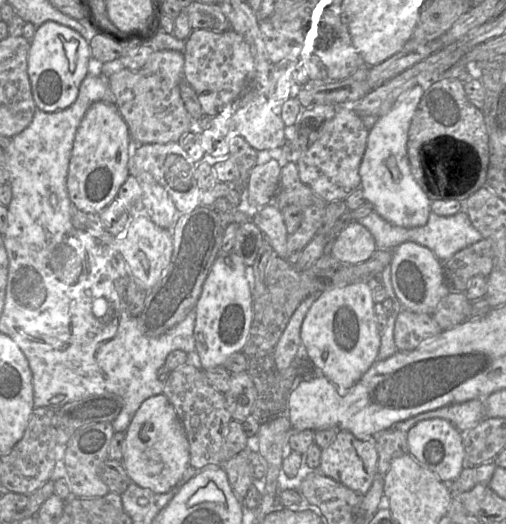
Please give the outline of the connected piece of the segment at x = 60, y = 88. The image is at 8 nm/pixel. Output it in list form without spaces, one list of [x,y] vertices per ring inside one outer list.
[[[50,20],[37,27],[28,53],[28,76],[36,107],[49,113],[70,107],[89,73],[90,58],[88,41],[74,29]]]

